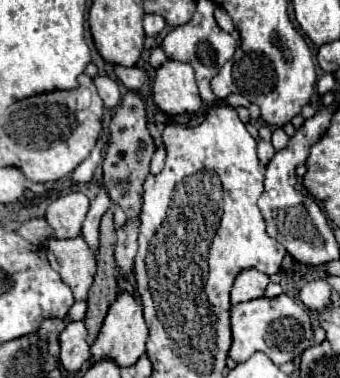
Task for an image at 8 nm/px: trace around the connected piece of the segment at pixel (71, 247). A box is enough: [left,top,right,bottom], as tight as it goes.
[45,237,97,299]

